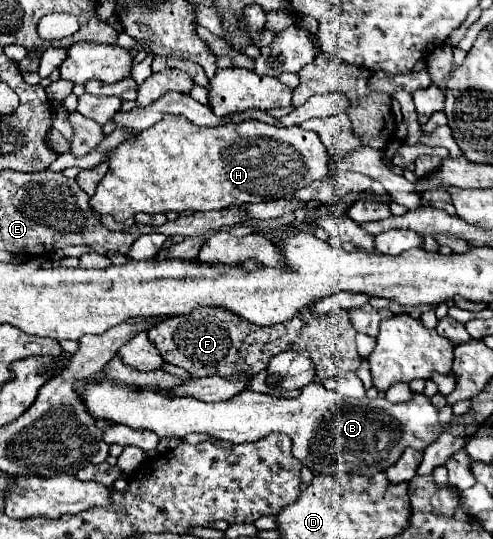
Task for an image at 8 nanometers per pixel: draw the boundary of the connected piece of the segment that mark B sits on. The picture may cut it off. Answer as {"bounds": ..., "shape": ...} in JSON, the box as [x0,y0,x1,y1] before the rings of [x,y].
{"bounds":[81,382,463,476],"shape":[[[97,382],[97,384],[87,384],[85,390],[81,392],[81,398],[87,406],[87,410],[91,410],[91,414],[97,420],[109,420],[113,424],[127,424],[131,428],[143,428],[143,430],[153,430],[155,434],[159,434],[161,438],[165,436],[187,436],[193,432],[207,432],[215,438],[221,440],[229,440],[229,442],[255,442],[261,440],[265,436],[269,436],[271,432],[279,432],[279,434],[287,434],[293,440],[293,456],[305,464],[307,468],[311,468],[315,474],[333,474],[333,472],[349,472],[349,474],[363,474],[363,476],[371,476],[375,472],[385,470],[387,466],[391,466],[391,462],[395,462],[395,458],[399,458],[399,454],[411,446],[415,450],[425,450],[429,444],[433,444],[441,432],[453,424],[459,424],[463,420],[463,416],[453,416],[451,422],[443,424],[439,420],[439,410],[429,402],[429,398],[421,392],[413,392],[411,400],[401,402],[401,404],[393,404],[387,402],[385,398],[377,398],[371,402],[365,402],[363,406],[349,406],[343,404],[339,406],[339,392],[335,390],[327,390],[323,384],[307,384],[299,390],[299,396],[275,396],[275,394],[257,394],[251,390],[243,390],[239,394],[235,394],[229,400],[223,402],[201,402],[189,396],[163,396],[159,394],[159,388],[129,388],[129,386],[119,386],[119,384],[111,384],[111,382]]]}

